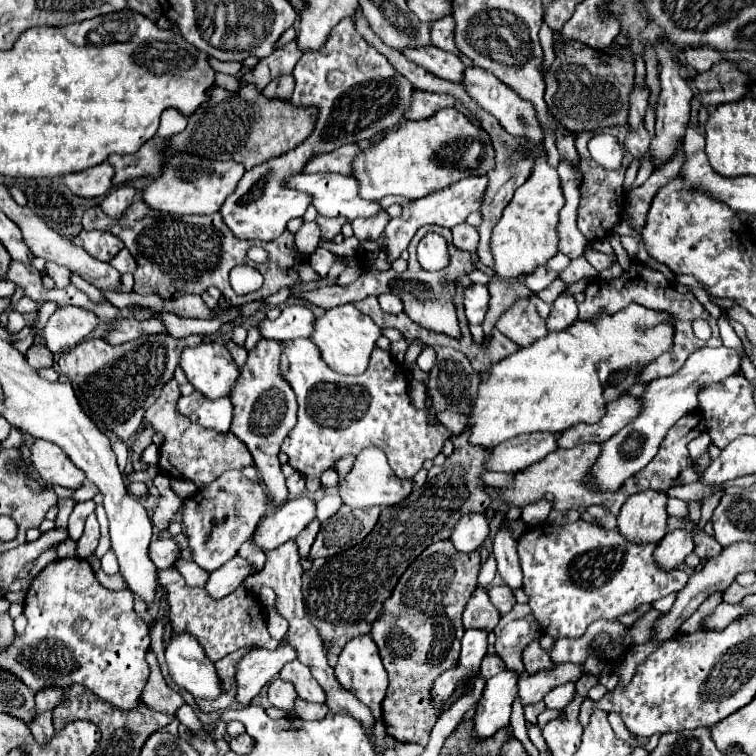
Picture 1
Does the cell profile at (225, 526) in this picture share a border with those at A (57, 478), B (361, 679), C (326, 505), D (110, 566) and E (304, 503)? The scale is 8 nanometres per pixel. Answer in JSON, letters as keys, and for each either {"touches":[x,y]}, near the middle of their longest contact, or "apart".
{"A":"apart","B":"apart","C":"apart","D":"apart","E":{"touches":[259,522]}}

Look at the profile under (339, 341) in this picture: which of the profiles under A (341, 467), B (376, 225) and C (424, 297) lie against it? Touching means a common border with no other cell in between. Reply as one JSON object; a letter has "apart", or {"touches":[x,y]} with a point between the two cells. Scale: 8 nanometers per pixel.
{"A":"apart","B":"apart","C":{"touches":[341,304]}}

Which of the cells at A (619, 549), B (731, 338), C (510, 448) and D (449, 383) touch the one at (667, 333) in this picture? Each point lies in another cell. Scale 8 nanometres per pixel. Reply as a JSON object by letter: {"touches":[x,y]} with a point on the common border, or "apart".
{"A":"apart","B":"apart","C":{"touches":[525,433]},"D":{"touches":[473,405]}}

